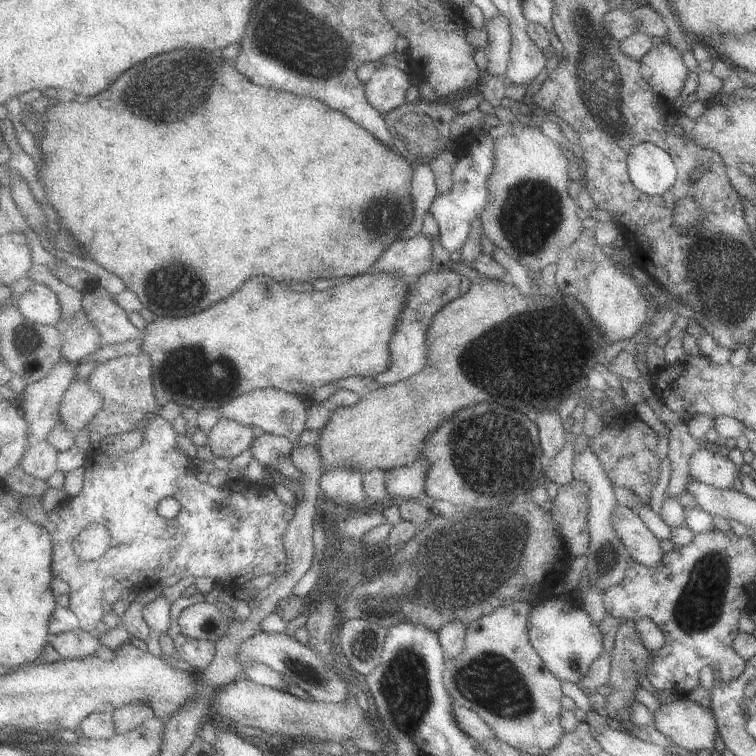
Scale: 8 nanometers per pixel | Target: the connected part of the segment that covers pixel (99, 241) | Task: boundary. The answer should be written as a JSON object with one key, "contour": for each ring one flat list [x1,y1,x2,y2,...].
{"contour":[[179,49,154,56,124,72,97,96,77,98,66,103,56,102,48,107,42,116,45,133,39,140,35,139,43,156,43,167,36,167,37,176,48,201,57,211,59,224,72,235,85,259,120,277,143,306,159,317,180,319,203,312,235,294,251,277,266,276,287,284,290,280,311,282,315,279,365,275,413,220,415,208,411,180,414,165,346,113,313,97,259,86,235,66,217,58,217,54]]}

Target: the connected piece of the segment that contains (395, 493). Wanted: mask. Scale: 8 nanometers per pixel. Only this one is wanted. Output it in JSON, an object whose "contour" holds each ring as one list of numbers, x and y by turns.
{"contour":[[419,458,414,463,386,472,386,487,393,498,421,499,425,496,426,480,431,463]]}

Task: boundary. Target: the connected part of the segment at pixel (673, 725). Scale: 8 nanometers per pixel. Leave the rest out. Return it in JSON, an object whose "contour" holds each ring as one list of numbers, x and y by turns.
{"contour":[[675,696,672,702,662,704,653,716,652,724,661,735,669,739,681,752,713,749,713,739,718,734,716,722,709,708,702,708,699,704,689,701,686,697]]}

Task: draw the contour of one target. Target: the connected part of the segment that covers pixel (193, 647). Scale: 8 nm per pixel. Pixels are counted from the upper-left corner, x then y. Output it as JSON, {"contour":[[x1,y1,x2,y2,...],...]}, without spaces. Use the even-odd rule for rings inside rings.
{"contour":[[179,634,173,640,176,657,184,659,198,673,209,668,216,657,216,642,212,640,200,641,183,634]]}

